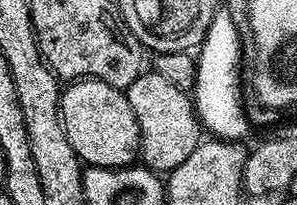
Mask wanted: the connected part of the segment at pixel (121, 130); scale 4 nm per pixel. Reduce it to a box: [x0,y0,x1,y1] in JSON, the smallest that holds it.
[61,80,141,168]

